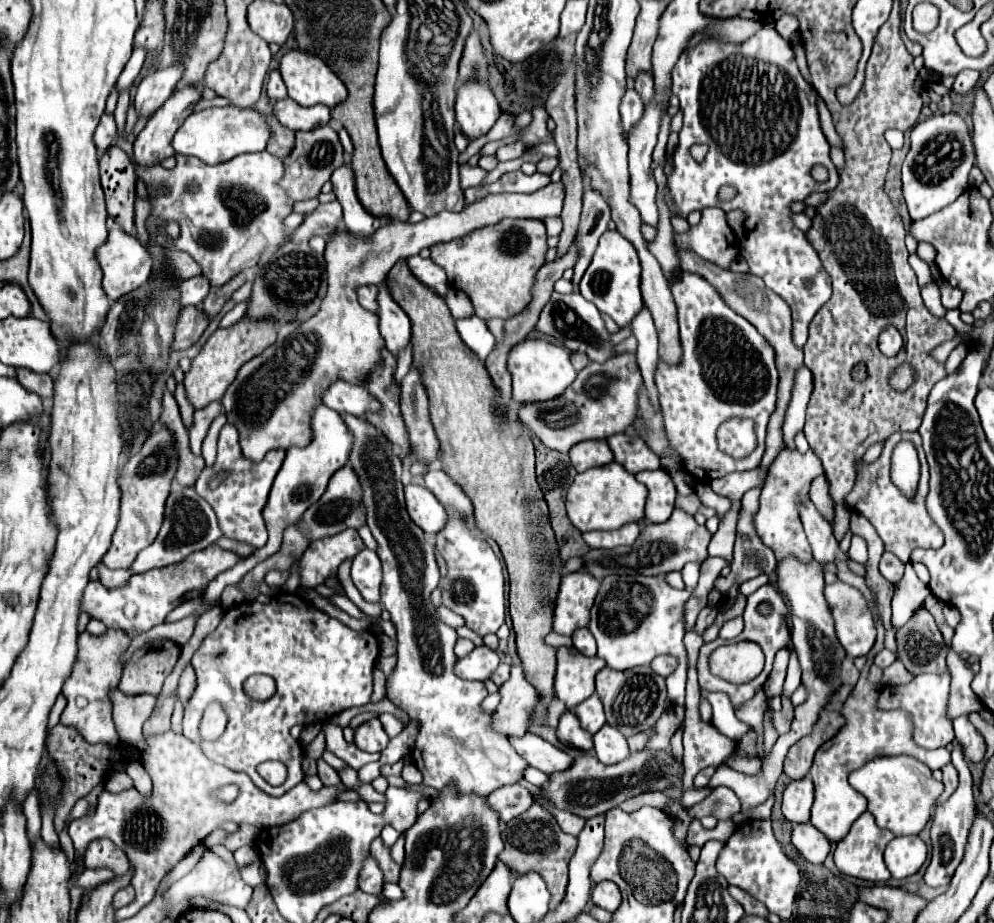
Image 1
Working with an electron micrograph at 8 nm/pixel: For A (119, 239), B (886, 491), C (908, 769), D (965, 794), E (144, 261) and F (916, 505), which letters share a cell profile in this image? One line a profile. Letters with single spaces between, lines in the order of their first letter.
A E
B F
C
D

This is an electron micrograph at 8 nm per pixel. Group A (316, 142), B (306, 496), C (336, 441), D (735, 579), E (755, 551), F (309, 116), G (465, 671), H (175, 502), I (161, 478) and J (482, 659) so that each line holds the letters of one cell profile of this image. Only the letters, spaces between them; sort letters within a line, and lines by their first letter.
A
B C
D E
F
G J
H
I

